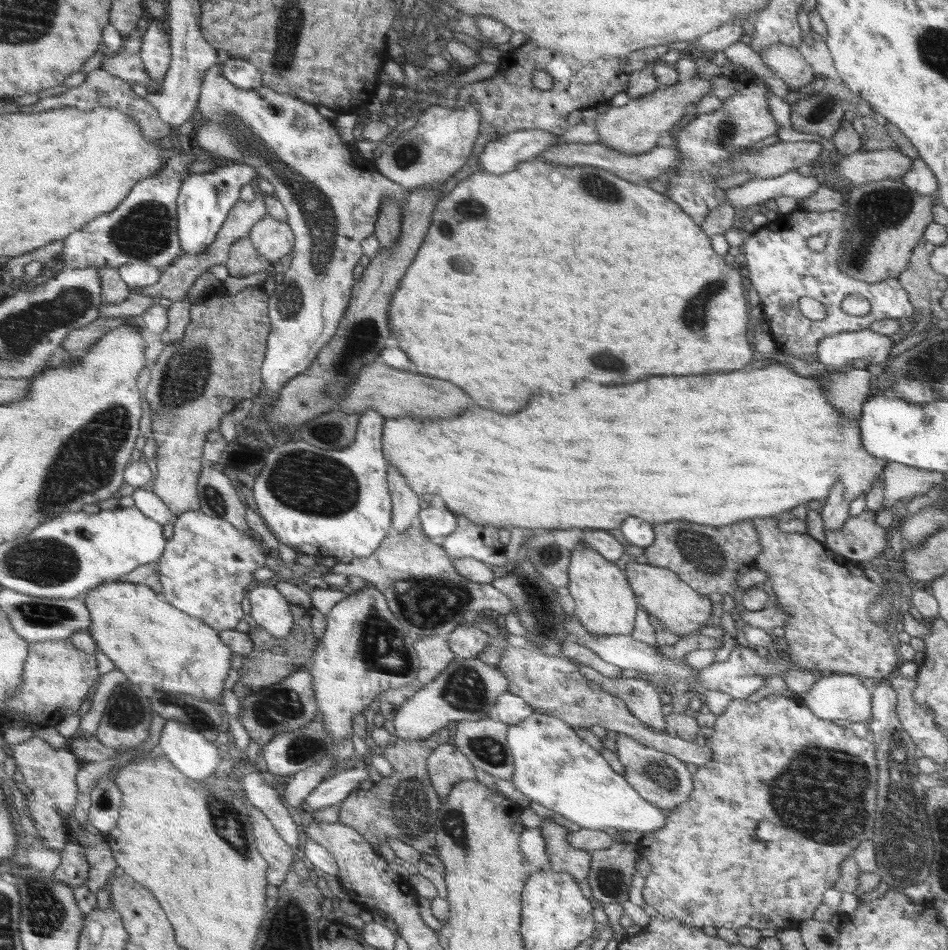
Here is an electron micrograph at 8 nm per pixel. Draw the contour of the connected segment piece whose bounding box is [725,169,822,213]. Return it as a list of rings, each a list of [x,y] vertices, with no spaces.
[[[797,169],[770,178],[756,178],[748,180],[726,189],[726,200],[736,210],[746,209],[751,213],[763,202],[780,196],[804,198],[810,196],[818,187],[822,186],[821,178],[799,175]]]

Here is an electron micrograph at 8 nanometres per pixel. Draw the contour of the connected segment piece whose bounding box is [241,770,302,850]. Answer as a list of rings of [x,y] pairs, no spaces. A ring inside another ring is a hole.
[[[259,770],[248,773],[241,780],[241,784],[245,796],[258,810],[264,813],[267,820],[276,828],[278,836],[296,850],[296,845],[301,844],[302,834],[298,832],[297,825],[276,789],[262,778]]]

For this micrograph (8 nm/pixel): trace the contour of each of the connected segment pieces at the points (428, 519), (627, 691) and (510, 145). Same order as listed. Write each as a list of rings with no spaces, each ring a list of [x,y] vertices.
[[[430,504],[422,509],[417,516],[417,524],[430,538],[446,536],[455,530],[459,530],[456,524],[457,515],[442,504],[440,506]]]
[[[578,662],[578,671],[606,692],[623,700],[628,710],[652,730],[669,731],[664,714],[667,709],[660,701],[660,690],[647,678],[606,677],[582,662]]]
[[[517,131],[502,139],[490,141],[478,155],[478,164],[486,172],[502,174],[512,170],[519,162],[536,158],[548,147],[560,144],[556,135],[544,131]]]

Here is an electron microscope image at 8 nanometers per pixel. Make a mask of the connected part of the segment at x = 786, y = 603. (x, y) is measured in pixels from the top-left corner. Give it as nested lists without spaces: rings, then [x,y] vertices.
[[[758,517],[748,521],[757,529],[762,545],[755,568],[767,574],[767,580],[776,594],[775,604],[781,606],[788,615],[788,620],[783,625],[787,644],[783,651],[785,656],[798,668],[817,674],[825,670],[829,674],[844,673],[861,679],[894,676],[899,668],[896,667],[898,656],[892,643],[892,628],[889,625],[872,624],[868,616],[869,606],[873,606],[879,598],[882,588],[868,579],[858,565],[834,551],[828,552],[824,543],[820,544],[818,540],[810,538],[810,535],[780,531],[776,517]]]

